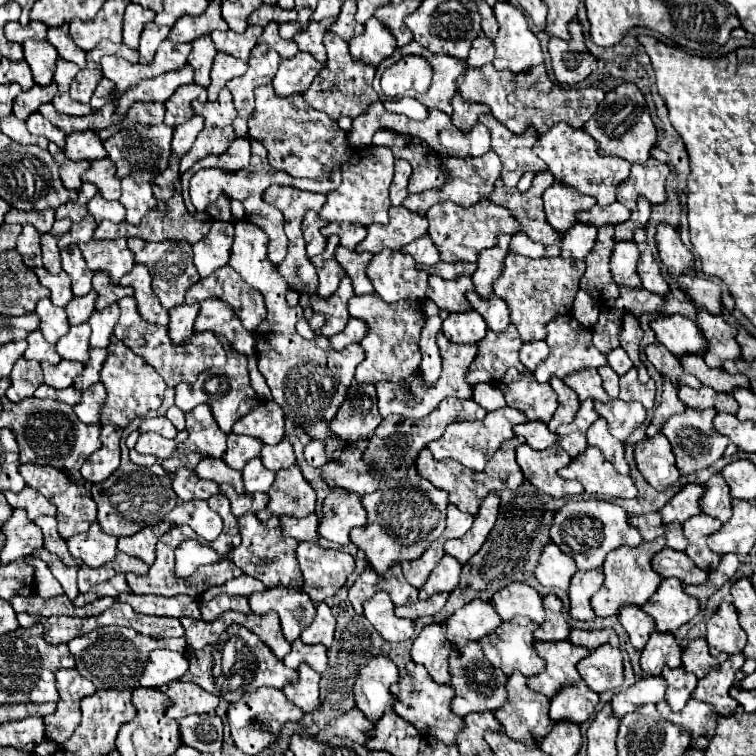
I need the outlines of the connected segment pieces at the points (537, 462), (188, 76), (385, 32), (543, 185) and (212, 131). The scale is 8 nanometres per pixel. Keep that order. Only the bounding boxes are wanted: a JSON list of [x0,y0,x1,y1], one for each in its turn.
[[515,444,583,498],[119,64,193,112],[349,18,397,66],[489,170,559,246],[181,88,237,172]]

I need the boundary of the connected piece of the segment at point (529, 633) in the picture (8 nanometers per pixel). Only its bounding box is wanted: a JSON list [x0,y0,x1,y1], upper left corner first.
[479,616,545,676]

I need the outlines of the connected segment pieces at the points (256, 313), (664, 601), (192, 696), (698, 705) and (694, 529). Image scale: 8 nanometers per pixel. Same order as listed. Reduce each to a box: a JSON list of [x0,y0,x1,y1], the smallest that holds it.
[[185,264,265,332],[641,578,699,632],[159,680,219,720],[657,698,719,748],[683,514,721,572]]

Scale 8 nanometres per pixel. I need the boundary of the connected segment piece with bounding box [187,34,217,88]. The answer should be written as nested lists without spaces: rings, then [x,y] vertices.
[[[209,34],[193,40],[193,50],[187,58],[187,62],[195,68],[195,84],[199,86],[209,86],[209,72],[211,72],[211,64],[213,64],[213,58],[215,58],[217,50],[213,46],[213,40]]]

